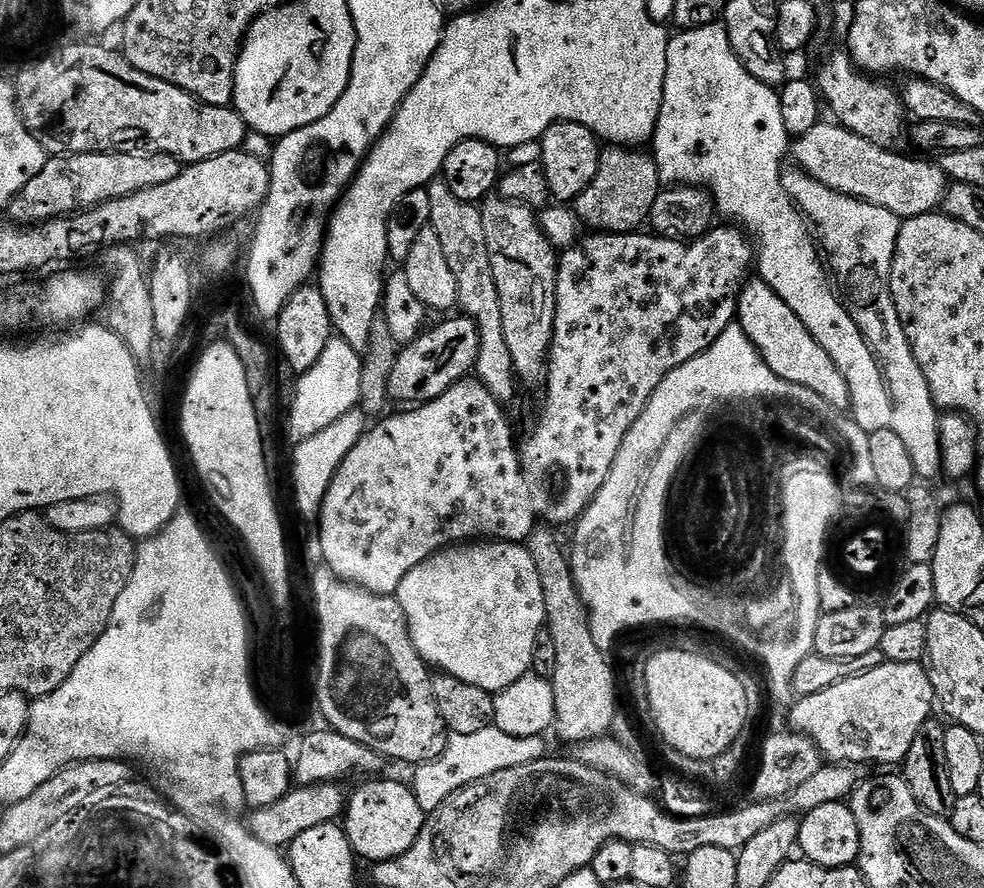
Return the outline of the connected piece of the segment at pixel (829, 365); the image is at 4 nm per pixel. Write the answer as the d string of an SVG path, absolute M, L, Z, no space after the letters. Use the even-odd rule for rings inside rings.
M752 278L740 289L740 300L736 304L736 320L746 330L746 338L754 342L758 354L782 378L791 384L814 390L814 394L826 398L834 406L847 409L852 403L850 386L846 386L846 378L842 378L842 370L834 366L834 358L826 354L818 342L814 342L814 334L802 326L802 318L774 294L774 290L761 278Z

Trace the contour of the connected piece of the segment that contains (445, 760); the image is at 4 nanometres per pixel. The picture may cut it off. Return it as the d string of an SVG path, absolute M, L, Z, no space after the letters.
M495 726L486 730L478 730L478 734L449 735L446 750L438 758L419 765L410 779L412 793L418 798L418 806L422 806L425 814L431 814L452 792L464 788L467 784L478 782L498 770L506 770L510 766L518 766L526 762L545 759L544 736L527 736L518 738L498 730Z

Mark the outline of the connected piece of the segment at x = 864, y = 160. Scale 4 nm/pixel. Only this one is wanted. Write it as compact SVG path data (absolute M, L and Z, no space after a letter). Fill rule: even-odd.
M819 122L809 133L795 137L790 152L794 160L796 156L800 171L822 182L822 186L882 206L882 210L890 210L890 214L901 218L937 211L948 192L950 181L939 163L932 161L931 164L928 158L911 160L908 156L899 156L899 151L874 146L874 142L858 138L858 134L835 122Z

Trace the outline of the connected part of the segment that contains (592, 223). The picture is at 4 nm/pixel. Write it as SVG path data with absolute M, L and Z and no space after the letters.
M608 146L600 153L598 174L574 202L577 220L596 234L634 232L649 223L651 207L662 189L655 155L632 146Z

